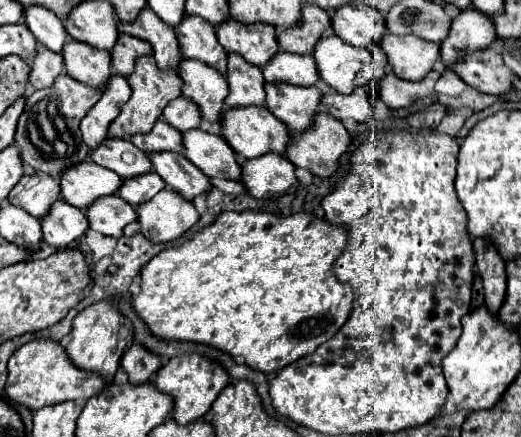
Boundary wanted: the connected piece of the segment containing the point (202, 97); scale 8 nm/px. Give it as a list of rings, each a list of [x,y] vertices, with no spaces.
[[[182,60],[178,64],[178,76],[184,82],[182,94],[200,106],[202,118],[218,122],[224,110],[224,98],[228,96],[224,74],[198,60]]]

